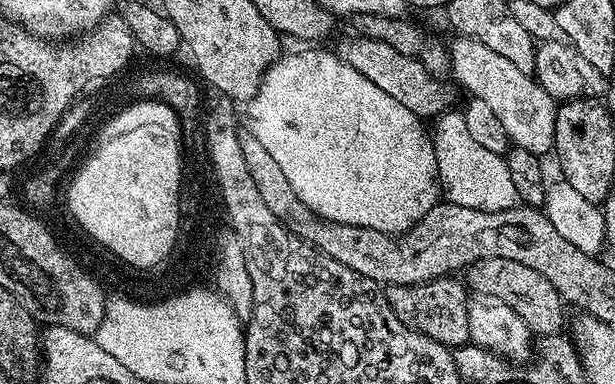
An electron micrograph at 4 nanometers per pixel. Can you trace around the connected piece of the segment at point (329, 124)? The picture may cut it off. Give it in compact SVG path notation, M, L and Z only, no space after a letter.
M314 48L302 49L306 50L300 51L299 54L283 53L263 74L258 91L248 102L248 106L250 106L249 133L254 134L256 140L260 140L260 144L276 160L276 164L280 164L280 169L288 178L288 184L292 186L296 196L300 196L303 204L309 210L313 210L319 218L328 222L343 222L353 226L372 228L376 232L385 234L400 234L409 230L436 204L436 197L434 198L434 182L436 186L434 148L428 134L422 131L422 126L418 123L421 121L416 117L414 111L403 106L401 102L392 100L392 96L388 96L388 92L376 88L376 84L372 84L372 80L360 76L360 72L356 72L347 62L342 61L337 53L325 54L322 50L310 50Z

